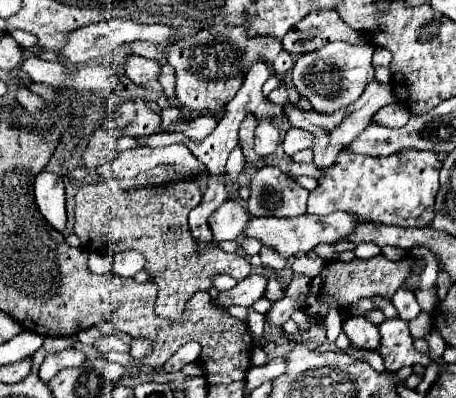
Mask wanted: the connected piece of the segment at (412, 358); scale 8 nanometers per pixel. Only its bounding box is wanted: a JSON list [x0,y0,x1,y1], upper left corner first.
[378,319,432,371]

